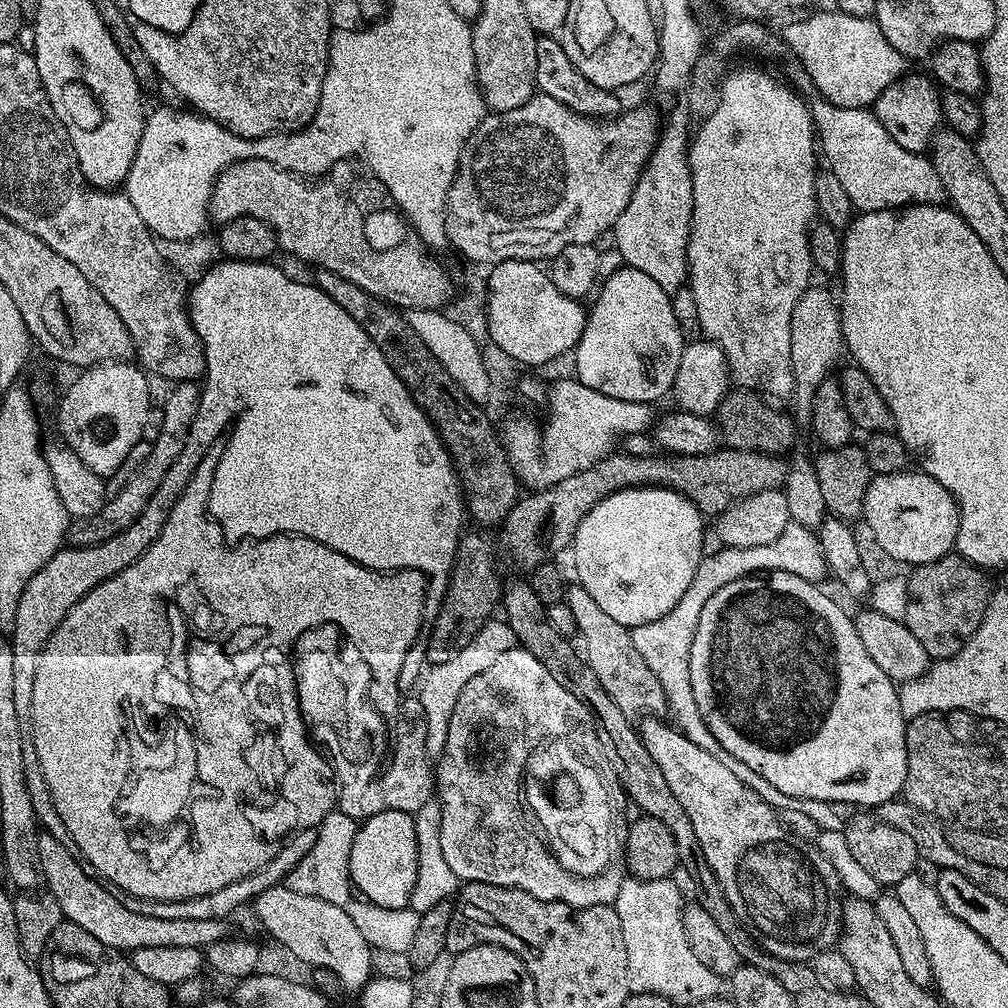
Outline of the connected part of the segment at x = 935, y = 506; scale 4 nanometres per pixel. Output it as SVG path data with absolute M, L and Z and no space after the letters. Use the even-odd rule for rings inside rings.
M925 472L873 475L864 499L863 523L868 523L876 544L892 560L915 566L949 555L956 547L960 510L956 499Z

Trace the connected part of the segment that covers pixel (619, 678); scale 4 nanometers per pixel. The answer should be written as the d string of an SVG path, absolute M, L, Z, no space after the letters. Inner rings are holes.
M578 582L567 585L566 602L574 613L579 639L584 639L582 655L588 661L590 670L598 674L598 682L602 682L606 694L610 694L610 698L614 698L614 702L618 702L620 709L630 718L667 713L668 699L662 690L662 682L658 682L654 670L650 670L642 654L638 654L631 631L622 626L622 622L614 622L610 614L605 614Z

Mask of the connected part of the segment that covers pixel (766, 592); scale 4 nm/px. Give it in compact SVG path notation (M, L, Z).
M789 572L747 576L744 580L730 582L730 586L722 586L722 590L702 606L702 618L698 618L698 630L690 646L690 686L694 689L694 702L698 702L703 727L710 730L712 740L722 742L738 762L750 766L754 774L762 774L770 786L782 790L785 798L793 796L796 802L821 800L824 804L865 804L868 807L865 809L872 810L878 804L897 799L906 782L906 721L900 709L898 684L882 674L874 658L866 654L866 646L862 646L862 638L858 638L855 619L847 616L820 587L819 583L803 580Z

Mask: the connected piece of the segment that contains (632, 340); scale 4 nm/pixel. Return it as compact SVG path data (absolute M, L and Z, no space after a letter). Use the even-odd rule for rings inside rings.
M620 266L617 272L607 276L608 273L603 277L591 301L592 308L590 304L587 309L582 338L574 349L575 379L590 386L590 390L610 394L610 398L652 404L659 398L660 392L671 393L672 383L678 374L678 362L682 362L682 350L686 343L678 326L678 318L674 318L672 297L666 290L662 290L662 286L658 286L658 282L654 282L654 278L650 278L650 274L644 274L642 270Z

